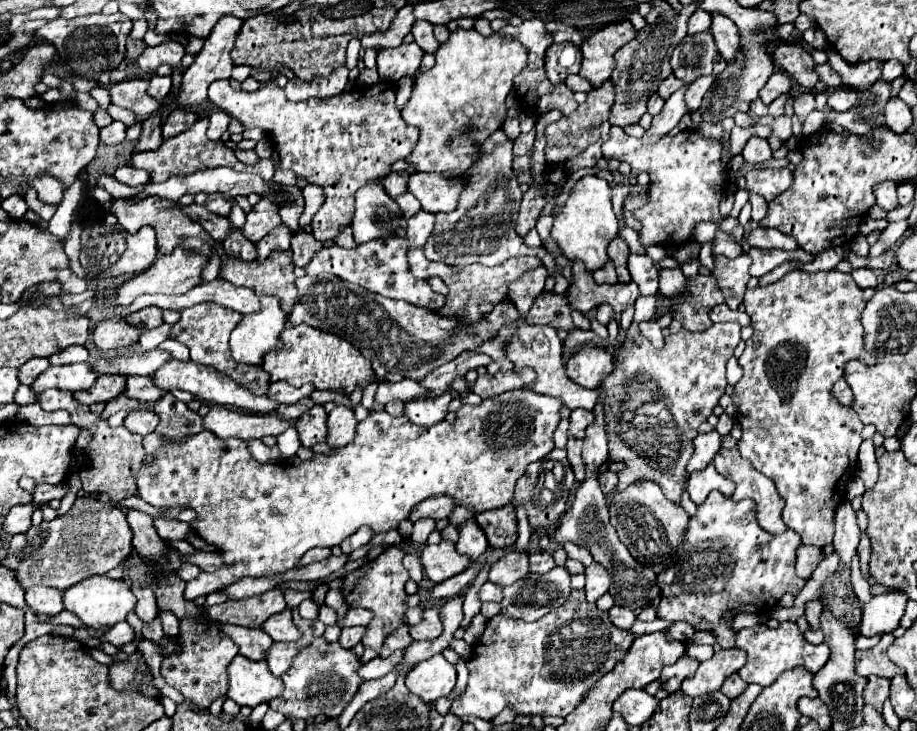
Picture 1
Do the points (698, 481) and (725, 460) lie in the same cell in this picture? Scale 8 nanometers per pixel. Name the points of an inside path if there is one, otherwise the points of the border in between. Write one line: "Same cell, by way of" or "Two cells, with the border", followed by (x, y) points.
Two cells, with the border (712, 463), (715, 465), (716, 471), (719, 472), (721, 476), (724, 476), (725, 478), (732, 480), (732, 483), (735, 483), (736, 488), (732, 497)

